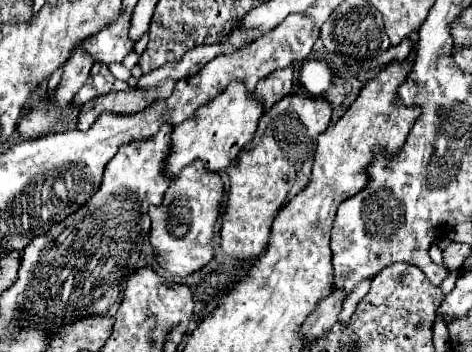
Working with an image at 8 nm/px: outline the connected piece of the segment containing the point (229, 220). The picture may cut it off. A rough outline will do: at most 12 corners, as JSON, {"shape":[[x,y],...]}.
{"shape":[[286,95],[230,167],[220,247],[264,253],[310,181],[330,125],[322,97]]}

